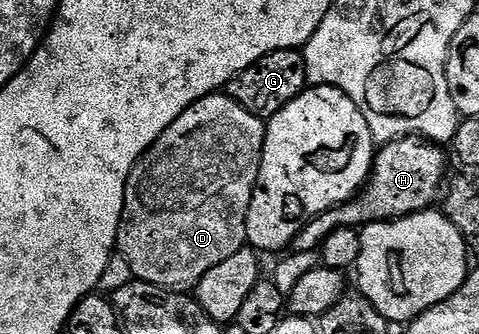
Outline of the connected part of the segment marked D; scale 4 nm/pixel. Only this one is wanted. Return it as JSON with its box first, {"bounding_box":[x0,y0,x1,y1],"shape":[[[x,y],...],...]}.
{"bounding_box":[118,92,266,293],"shape":[[[227,92],[211,93],[208,97],[203,97],[195,101],[166,131],[157,141],[152,144],[148,152],[140,158],[140,162],[132,168],[132,174],[128,176],[126,183],[126,199],[124,200],[124,214],[120,220],[120,236],[118,238],[118,252],[124,256],[126,263],[130,263],[130,271],[137,281],[145,281],[154,287],[172,289],[176,293],[188,293],[195,290],[196,284],[210,271],[210,267],[218,267],[218,263],[230,259],[230,255],[238,255],[238,251],[248,245],[246,235],[246,215],[250,211],[252,196],[260,183],[260,168],[262,167],[262,151],[264,150],[264,140],[266,139],[265,118],[254,115],[246,111],[228,96]]]}

